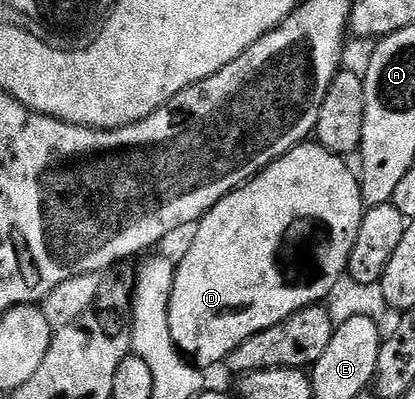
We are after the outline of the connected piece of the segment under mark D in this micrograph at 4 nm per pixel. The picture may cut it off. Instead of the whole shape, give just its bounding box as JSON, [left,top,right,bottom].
[170,140,365,368]

